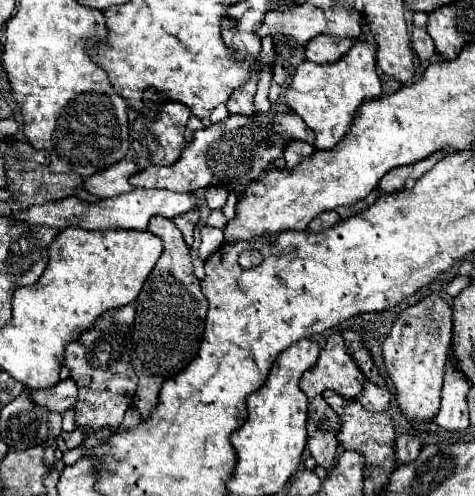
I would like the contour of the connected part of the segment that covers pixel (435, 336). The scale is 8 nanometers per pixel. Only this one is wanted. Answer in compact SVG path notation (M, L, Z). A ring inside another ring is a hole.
M430 294L404 310L384 340L384 364L394 382L396 402L412 420L432 420L440 408L444 364L452 342L452 306L438 294Z

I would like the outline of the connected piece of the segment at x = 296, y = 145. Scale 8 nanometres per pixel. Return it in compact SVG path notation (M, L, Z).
M290 142L286 146L286 152L284 152L284 160L286 160L286 166L288 168L294 168L298 166L302 160L310 158L314 154L314 146L312 144L306 144L306 142Z

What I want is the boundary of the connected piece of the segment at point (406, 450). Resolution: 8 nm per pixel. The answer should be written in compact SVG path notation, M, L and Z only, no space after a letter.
M398 434L396 438L396 458L400 464L412 462L420 454L422 442L416 434Z

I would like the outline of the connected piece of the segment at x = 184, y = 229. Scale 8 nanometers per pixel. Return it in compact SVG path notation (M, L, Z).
M192 210L192 212L186 212L186 214L182 214L182 216L176 216L176 218L174 218L174 224L176 224L176 228L182 232L186 244L192 246L192 230L194 230L194 226L198 224L198 210Z

